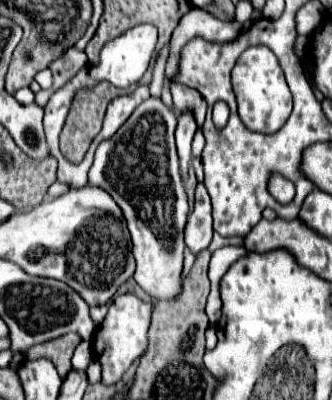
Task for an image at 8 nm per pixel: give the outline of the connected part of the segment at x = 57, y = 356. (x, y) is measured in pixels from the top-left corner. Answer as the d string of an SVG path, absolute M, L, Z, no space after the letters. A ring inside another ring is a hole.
M66 334L66 336L60 336L60 338L54 338L54 340L48 340L44 344L36 344L32 346L28 352L26 352L26 358L28 360L36 360L36 358L50 358L60 376L64 378L70 370L72 370L72 354L76 350L76 346L82 342L80 334Z

